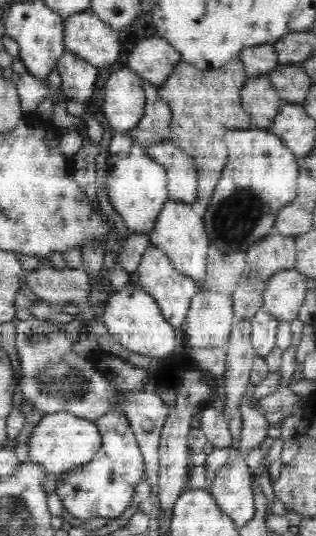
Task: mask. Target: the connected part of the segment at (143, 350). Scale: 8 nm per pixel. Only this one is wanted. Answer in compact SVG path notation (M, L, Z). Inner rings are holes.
M129 282L120 292L111 291L100 311L100 316L100 321L105 324L109 333L113 334L115 342L130 351L150 357L163 357L174 350L175 328L166 321L154 298L138 285L134 286Z

